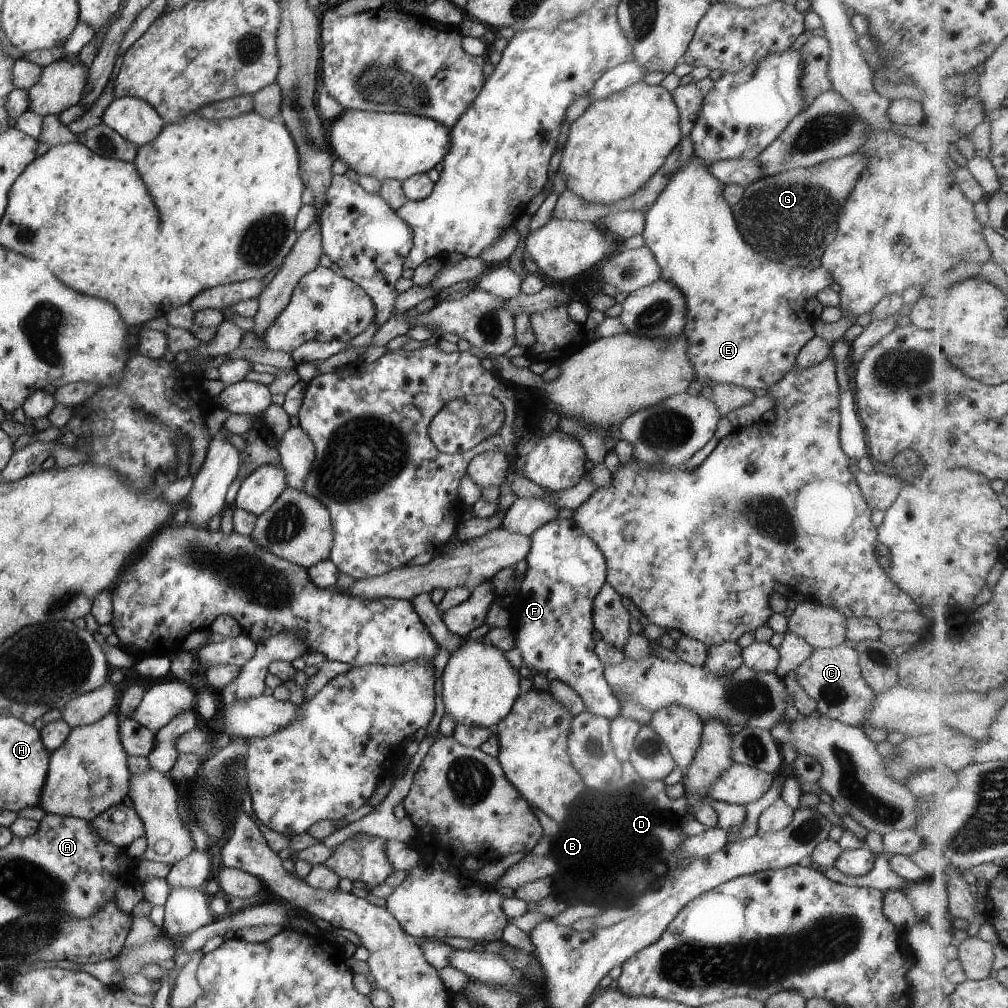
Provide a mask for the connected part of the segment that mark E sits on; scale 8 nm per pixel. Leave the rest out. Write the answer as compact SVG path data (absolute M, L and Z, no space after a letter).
M691 155L680 166L677 167L669 177L664 189L657 195L656 201L644 212L644 229L641 236L644 245L653 253L654 259L660 268L660 278L672 282L685 297L686 321L682 332L686 336L686 357L694 368L695 378L699 382L705 382L707 386L717 383L731 383L751 390L767 390L774 382L777 382L787 371L791 370L796 354L801 347L814 335L811 323L814 317L803 309L807 298L817 296L820 290L829 287L832 283L831 273L819 265L814 269L807 269L802 266L789 268L781 263L770 261L766 256L753 250L740 235L733 218L732 207L722 197L724 184L714 179L709 174L706 160Z

